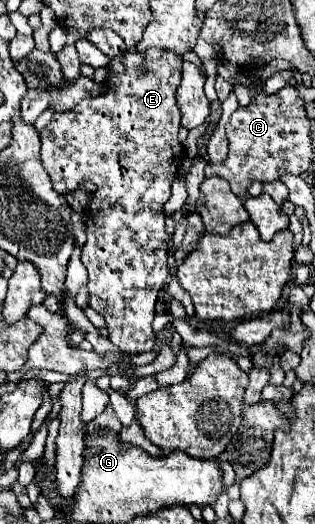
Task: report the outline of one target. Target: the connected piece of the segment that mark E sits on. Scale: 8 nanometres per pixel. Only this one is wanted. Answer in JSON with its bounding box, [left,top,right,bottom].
[39,49,181,353]

